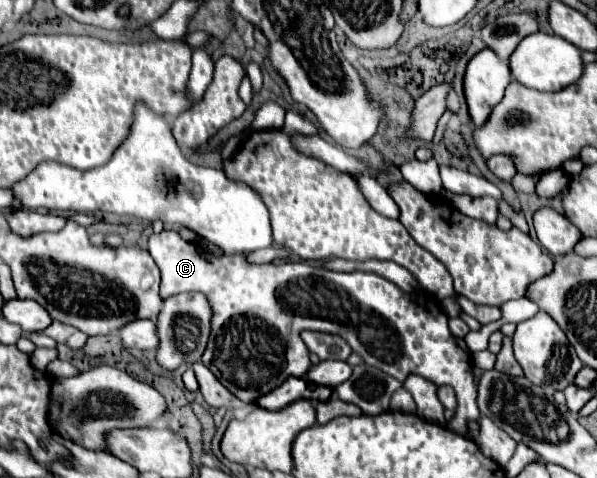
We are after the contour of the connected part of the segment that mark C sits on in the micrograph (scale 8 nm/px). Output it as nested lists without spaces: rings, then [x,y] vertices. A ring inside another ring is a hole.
[[[163,230],[159,234],[151,234],[149,238],[149,254],[161,270],[161,300],[181,292],[203,292],[211,306],[211,334],[201,362],[215,374],[215,378],[231,390],[237,398],[247,404],[253,404],[259,396],[271,392],[281,386],[285,378],[297,376],[303,378],[311,366],[307,346],[301,340],[303,330],[319,330],[343,336],[353,352],[359,352],[365,364],[375,366],[389,376],[403,382],[409,374],[419,374],[435,384],[453,386],[459,398],[459,406],[455,418],[447,424],[447,428],[467,434],[467,420],[477,420],[477,388],[471,372],[471,354],[469,348],[459,342],[451,334],[448,316],[442,309],[437,309],[435,298],[421,291],[421,304],[413,300],[411,294],[399,290],[395,284],[383,280],[377,274],[369,272],[333,272],[325,268],[315,268],[305,262],[301,264],[247,264],[241,254],[233,256],[213,256],[203,250],[203,246],[195,244],[197,234],[191,230]]]

